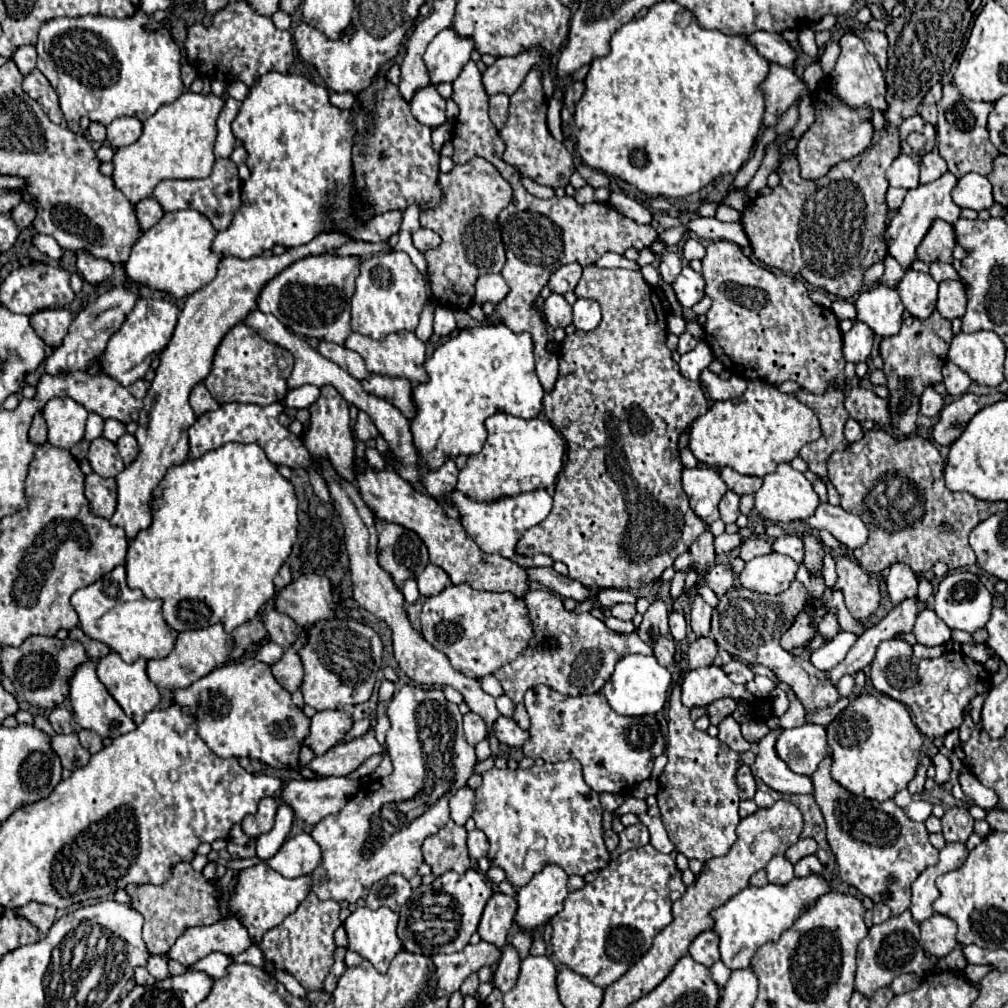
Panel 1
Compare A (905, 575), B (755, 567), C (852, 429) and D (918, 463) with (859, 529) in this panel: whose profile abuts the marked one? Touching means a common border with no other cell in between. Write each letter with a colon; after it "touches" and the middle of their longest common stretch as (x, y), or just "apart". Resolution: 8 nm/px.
A: apart
B: apart
C: apart
D: touches (861, 521)

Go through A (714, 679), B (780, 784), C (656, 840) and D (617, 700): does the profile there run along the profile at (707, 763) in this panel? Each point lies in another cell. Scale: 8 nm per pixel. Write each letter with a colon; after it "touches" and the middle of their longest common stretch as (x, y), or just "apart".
A: touches (680, 691)
B: apart
C: touches (668, 835)
D: touches (668, 694)

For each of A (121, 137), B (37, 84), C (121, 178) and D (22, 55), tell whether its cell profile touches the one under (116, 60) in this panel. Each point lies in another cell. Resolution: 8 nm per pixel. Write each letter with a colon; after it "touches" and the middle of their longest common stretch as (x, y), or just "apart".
A: touches (126, 115)
B: touches (54, 90)
C: touches (164, 105)
D: touches (36, 56)

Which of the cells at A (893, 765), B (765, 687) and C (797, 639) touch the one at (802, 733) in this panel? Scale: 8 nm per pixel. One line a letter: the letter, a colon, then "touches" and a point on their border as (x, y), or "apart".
A: touches (827, 741)
B: apart
C: apart

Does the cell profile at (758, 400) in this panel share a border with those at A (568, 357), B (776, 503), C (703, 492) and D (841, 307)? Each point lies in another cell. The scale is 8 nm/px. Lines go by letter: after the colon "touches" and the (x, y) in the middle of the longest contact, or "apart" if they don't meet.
A: touches (698, 415)
B: touches (776, 468)
C: touches (708, 465)
D: apart

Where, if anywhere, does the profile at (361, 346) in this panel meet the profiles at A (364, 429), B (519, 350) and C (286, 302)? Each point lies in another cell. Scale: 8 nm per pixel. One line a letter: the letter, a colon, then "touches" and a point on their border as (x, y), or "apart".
A: apart
B: touches (425, 371)
C: touches (347, 337)

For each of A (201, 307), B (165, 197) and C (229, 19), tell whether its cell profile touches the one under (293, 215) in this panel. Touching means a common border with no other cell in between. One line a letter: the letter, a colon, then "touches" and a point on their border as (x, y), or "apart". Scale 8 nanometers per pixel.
A: touches (320, 234)
B: touches (236, 211)
C: touches (266, 73)

